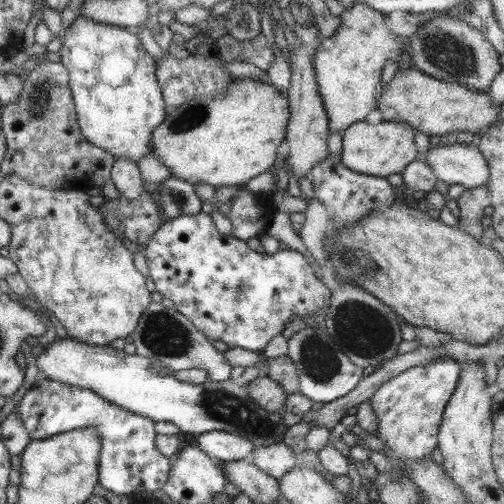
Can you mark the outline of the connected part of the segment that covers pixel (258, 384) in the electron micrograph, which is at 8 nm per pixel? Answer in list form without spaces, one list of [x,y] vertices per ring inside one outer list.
[[[260,375],[250,382],[246,388],[254,402],[260,408],[264,408],[266,412],[278,412],[280,408],[284,409],[288,394],[280,386],[280,383],[270,377]]]

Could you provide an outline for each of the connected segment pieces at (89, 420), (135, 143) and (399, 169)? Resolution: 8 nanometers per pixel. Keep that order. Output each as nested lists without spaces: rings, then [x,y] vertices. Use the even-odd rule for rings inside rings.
[[[42,377],[37,378],[37,382],[27,390],[17,405],[17,412],[20,414],[31,440],[47,439],[60,433],[78,430],[78,428],[94,426],[94,430],[100,434],[100,442],[102,442],[100,463],[98,463],[99,484],[106,490],[110,490],[114,494],[128,495],[136,489],[150,492],[160,491],[166,485],[169,478],[168,472],[172,468],[172,460],[166,458],[166,455],[162,455],[156,447],[156,431],[154,431],[155,422],[153,420],[130,411],[124,411],[122,407],[108,402],[86,387],[72,386]]]
[[[78,16],[61,37],[60,62],[69,72],[69,87],[84,138],[116,159],[124,158],[136,163],[146,154],[150,154],[152,130],[164,122],[168,112],[156,78],[156,60],[146,52],[136,32]]]
[[[358,121],[342,132],[341,163],[360,174],[386,178],[390,174],[402,174],[404,168],[418,156],[414,132],[409,124],[396,121],[382,121],[370,124]]]

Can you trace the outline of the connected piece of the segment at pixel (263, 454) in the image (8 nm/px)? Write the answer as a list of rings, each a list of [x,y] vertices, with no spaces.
[[[283,442],[255,447],[249,461],[254,462],[262,472],[277,480],[282,479],[286,472],[290,472],[298,464],[292,448]]]

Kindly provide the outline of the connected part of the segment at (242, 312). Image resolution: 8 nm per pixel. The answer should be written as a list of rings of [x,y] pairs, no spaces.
[[[208,209],[198,215],[166,219],[144,252],[152,289],[160,292],[167,304],[190,319],[211,342],[224,342],[229,349],[262,351],[272,338],[285,330],[290,318],[316,317],[316,313],[322,312],[331,301],[332,288],[320,281],[310,255],[293,249],[273,254],[254,252],[241,239],[220,234]]]

